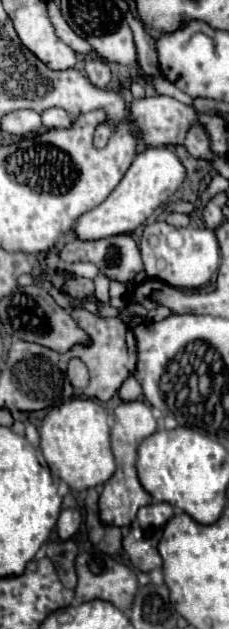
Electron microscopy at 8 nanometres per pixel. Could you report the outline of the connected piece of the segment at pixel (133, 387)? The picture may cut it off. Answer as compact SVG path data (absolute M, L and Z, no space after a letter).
M134 376L126 378L126 380L124 380L124 384L120 386L120 392L118 392L118 396L120 396L120 400L122 400L122 402L138 400L138 398L140 398L140 394L142 394L142 386L138 384L138 380L136 380Z

